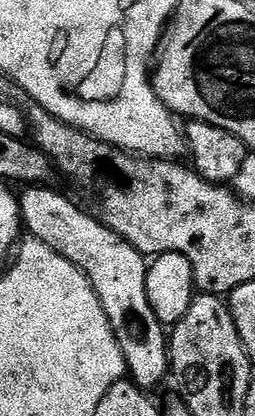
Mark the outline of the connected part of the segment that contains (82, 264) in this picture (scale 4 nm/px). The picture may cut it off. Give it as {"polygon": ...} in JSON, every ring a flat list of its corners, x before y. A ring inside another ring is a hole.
{"polygon":[[28,186,19,193,20,219,22,228,31,239,46,242,54,254,66,258,92,283,94,294,98,294,98,302,102,302,102,310,114,330,114,338,118,338,118,346,124,355,124,366,132,383,145,390,153,390,170,376,170,357,168,355,169,337,166,335,165,325,158,322,154,310,150,306,150,298,146,298,146,274,148,264,145,256,130,242,126,242,114,230,110,230,102,221,96,219,91,211,79,208,72,200,67,200,60,192,55,192,52,186]]}

